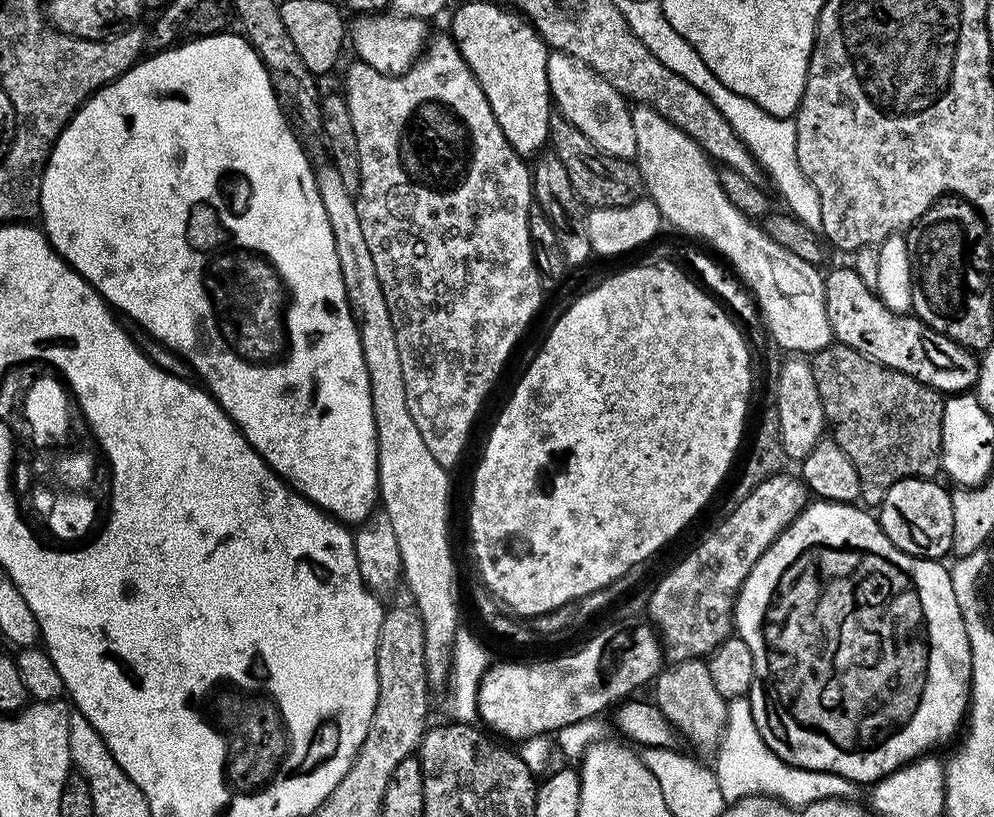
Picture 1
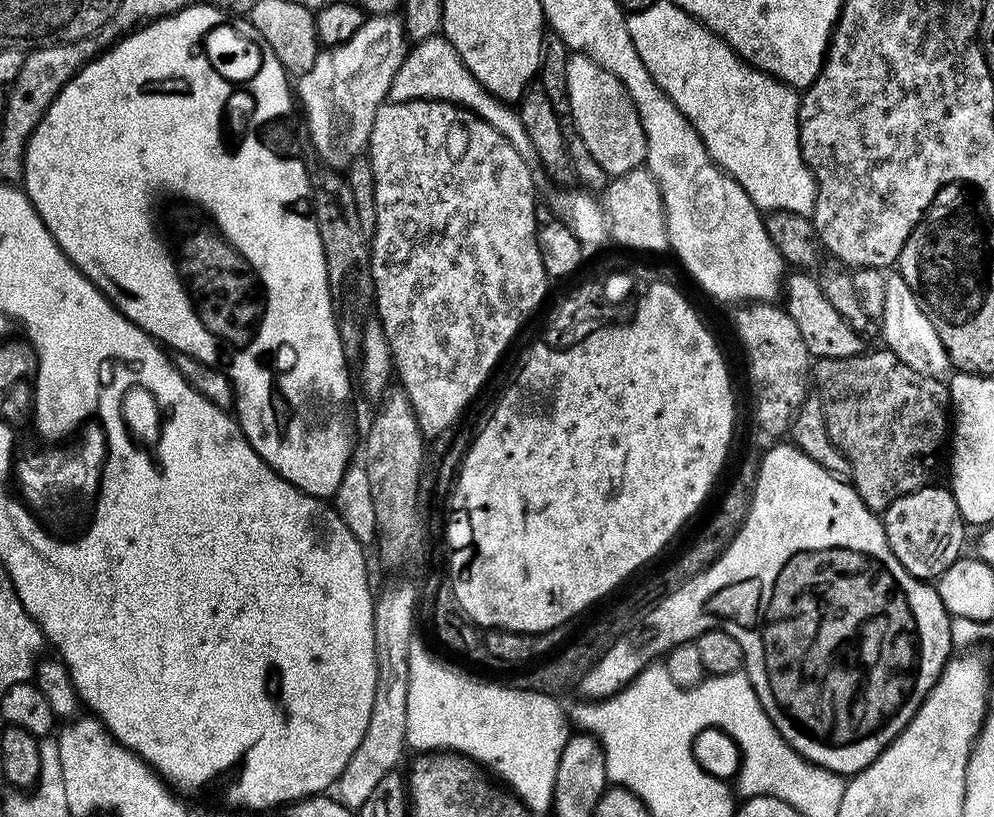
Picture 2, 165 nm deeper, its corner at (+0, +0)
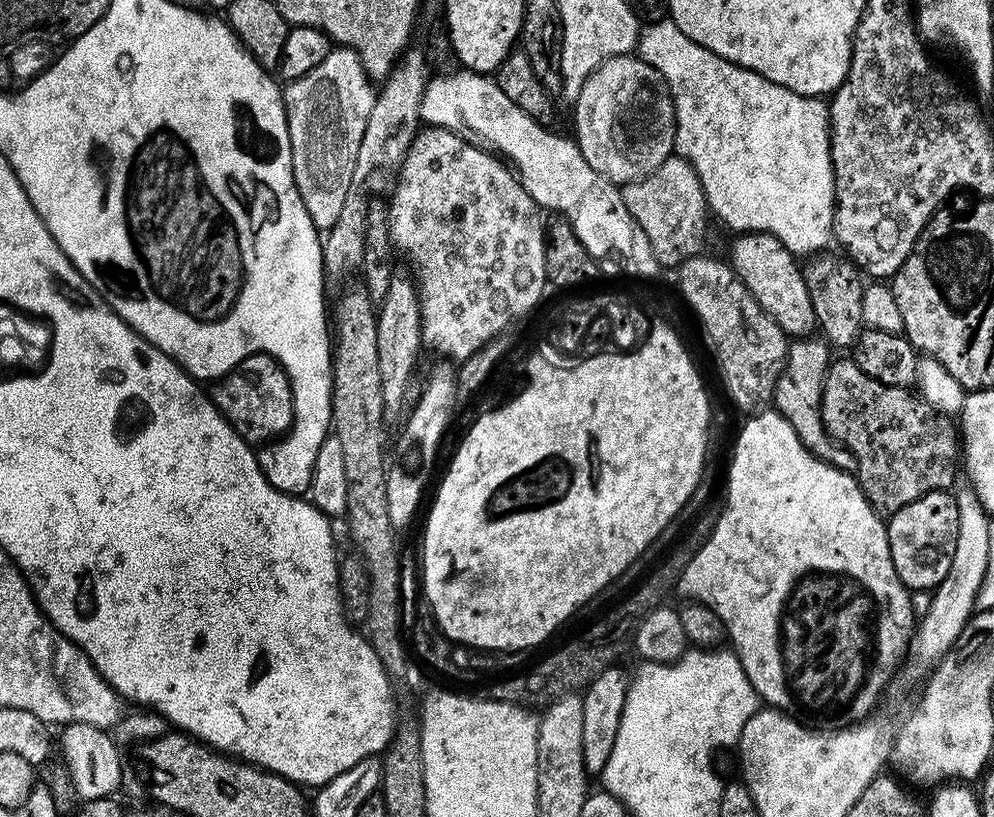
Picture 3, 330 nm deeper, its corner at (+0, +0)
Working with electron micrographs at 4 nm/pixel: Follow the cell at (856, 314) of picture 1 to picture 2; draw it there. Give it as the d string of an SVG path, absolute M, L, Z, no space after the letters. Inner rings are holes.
M804 270L793 271L787 277L782 304L790 314L790 318L794 318L795 324L798 325L798 331L802 334L802 342L806 342L809 357L850 358L859 356L865 351L865 337L854 331L846 322L846 318L842 318L842 314L838 314L838 310L830 306L826 294L822 294L819 279L815 275Z

